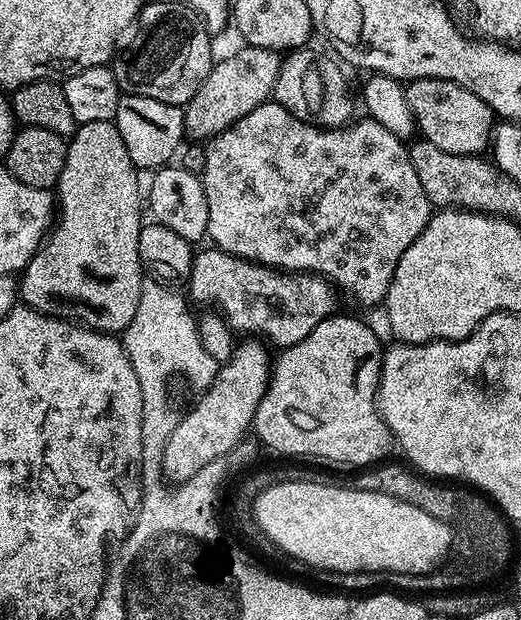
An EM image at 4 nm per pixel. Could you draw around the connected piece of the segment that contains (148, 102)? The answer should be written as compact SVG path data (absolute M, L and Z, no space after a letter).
M122 95L118 98L114 125L128 147L128 159L132 159L135 169L139 171L157 171L169 166L176 154L183 148L186 132L186 119L183 110L176 105L160 103L160 99L132 97Z

